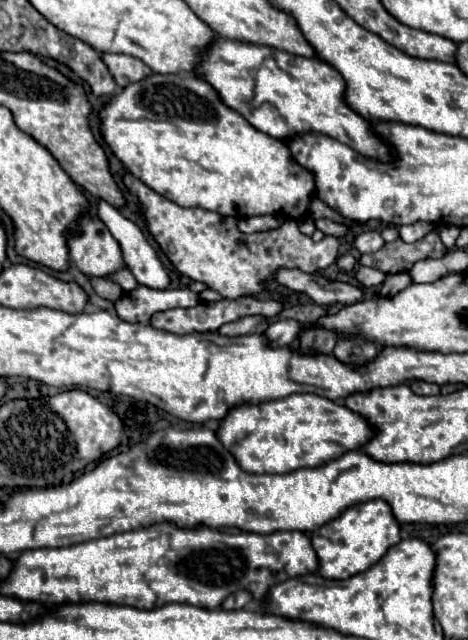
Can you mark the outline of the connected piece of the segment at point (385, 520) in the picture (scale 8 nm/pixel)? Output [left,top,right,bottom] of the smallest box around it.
[310,500,400,580]

